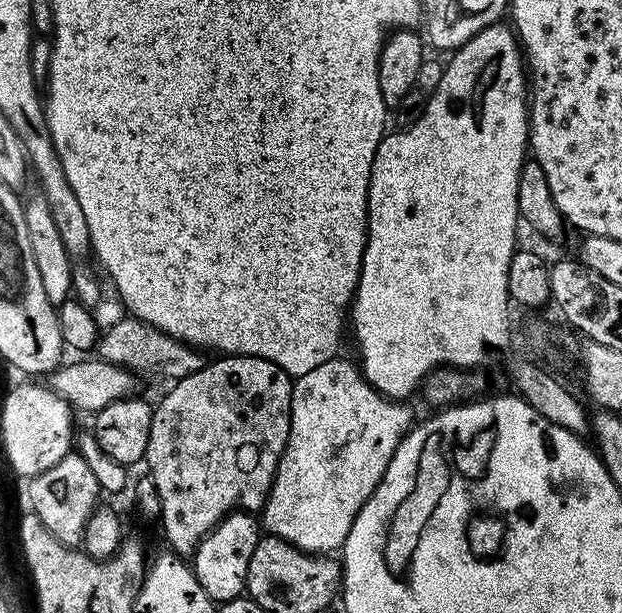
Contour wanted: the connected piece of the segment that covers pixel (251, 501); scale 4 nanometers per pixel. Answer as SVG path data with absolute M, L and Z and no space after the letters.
M223 355L207 361L203 368L191 373L183 379L174 380L173 387L167 391L167 396L158 404L154 404L151 412L151 424L149 425L149 445L145 456L145 467L153 484L157 489L159 498L158 518L163 519L163 535L172 552L180 557L194 556L196 547L217 526L221 520L226 519L236 509L248 513L262 512L267 498L271 492L271 486L275 480L275 474L279 468L279 462L283 456L283 450L287 444L290 433L290 399L292 388L292 376L285 369L273 365L273 361L265 361L256 355Z

